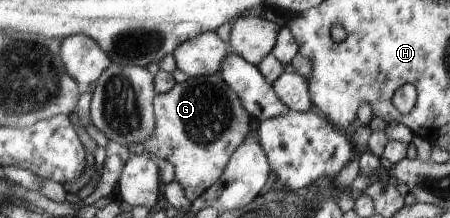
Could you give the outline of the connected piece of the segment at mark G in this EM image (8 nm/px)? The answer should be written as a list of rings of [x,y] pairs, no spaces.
[[[219,74],[209,76],[190,77],[181,84],[176,84],[169,92],[156,94],[153,98],[155,116],[155,130],[143,142],[151,157],[170,162],[175,168],[175,181],[180,184],[187,200],[193,202],[205,190],[211,189],[224,176],[233,154],[243,142],[249,138],[251,130],[251,114],[244,108],[239,95],[224,82]]]

